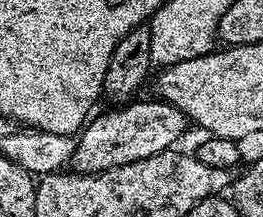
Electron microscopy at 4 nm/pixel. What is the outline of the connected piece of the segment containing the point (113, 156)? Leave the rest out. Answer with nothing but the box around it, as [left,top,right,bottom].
[70,99,188,173]

